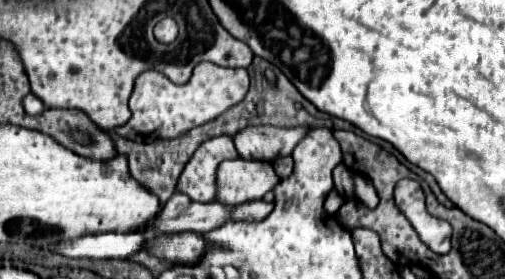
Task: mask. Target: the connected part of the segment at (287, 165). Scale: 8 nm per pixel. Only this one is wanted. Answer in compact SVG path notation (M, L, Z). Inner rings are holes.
M287 156L287 157L276 159L273 165L274 165L276 174L280 178L286 178L293 171L294 161L291 156Z

